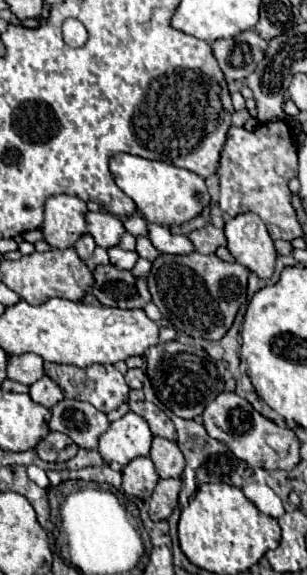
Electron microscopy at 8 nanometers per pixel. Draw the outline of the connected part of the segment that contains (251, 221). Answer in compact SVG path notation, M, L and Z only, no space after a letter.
M241 214L227 220L223 232L227 238L227 250L239 264L259 278L271 278L277 252L257 214Z

